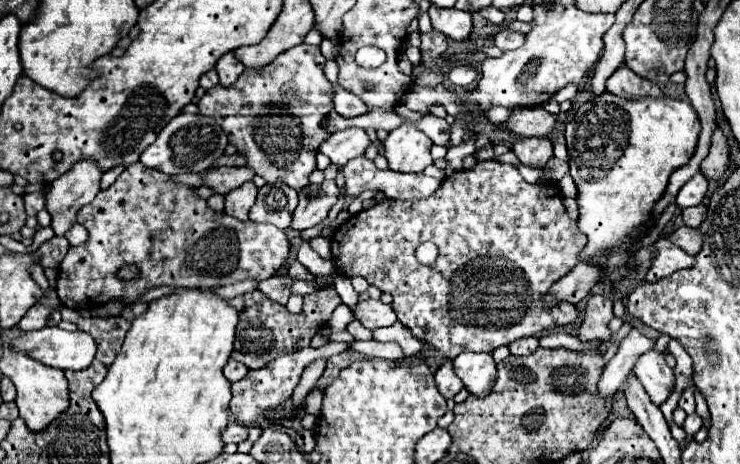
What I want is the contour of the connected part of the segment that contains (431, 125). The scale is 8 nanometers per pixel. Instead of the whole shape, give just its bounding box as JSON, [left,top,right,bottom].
[418,115,450,145]

